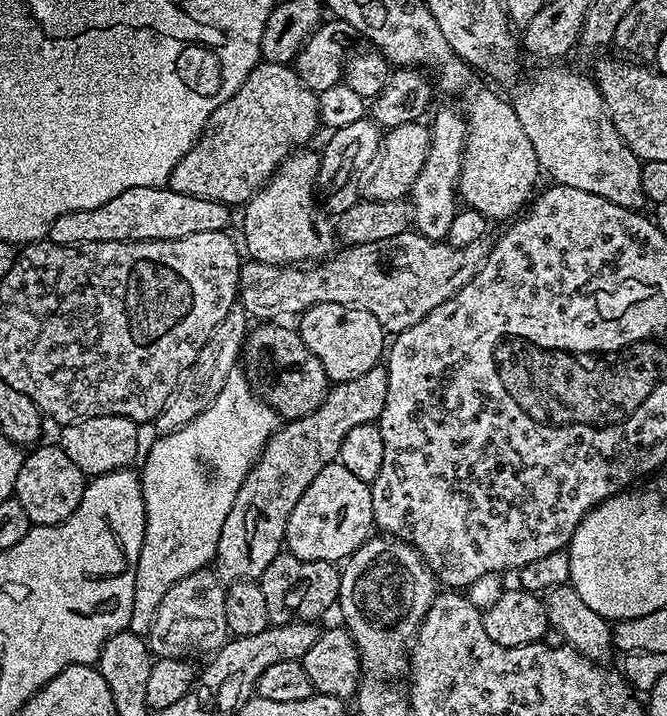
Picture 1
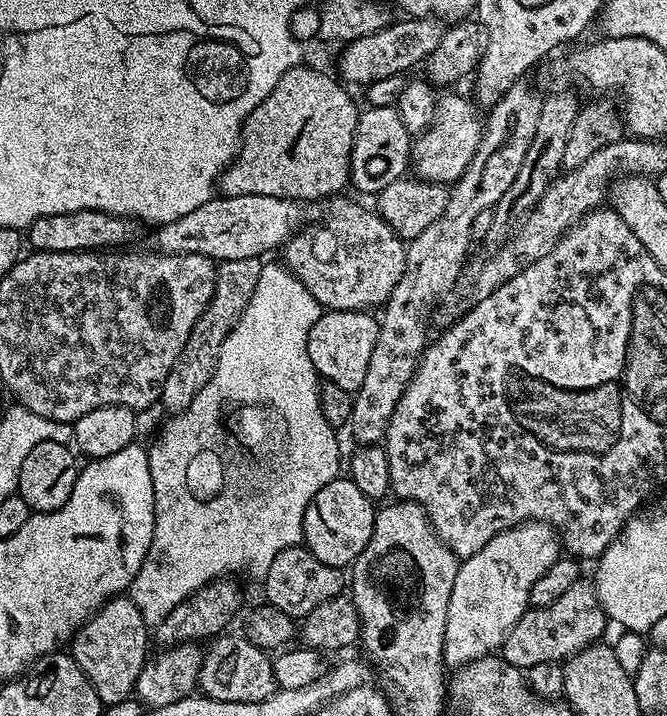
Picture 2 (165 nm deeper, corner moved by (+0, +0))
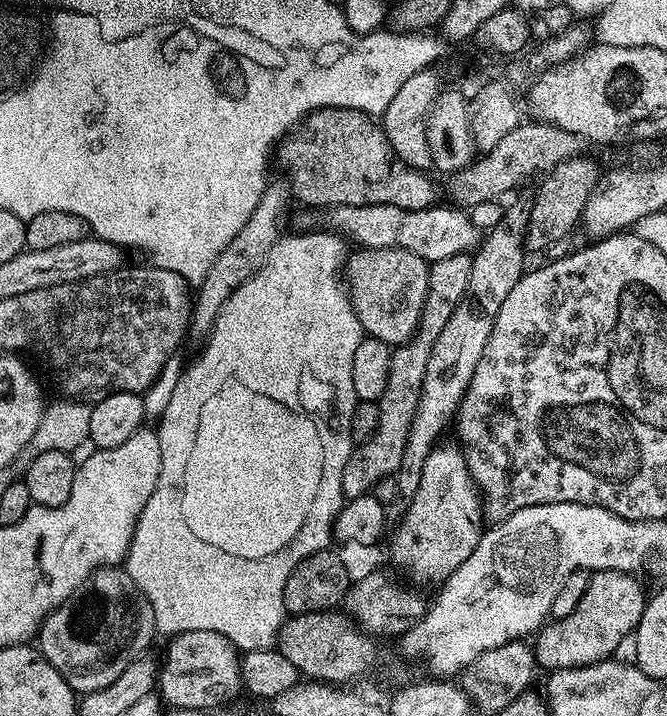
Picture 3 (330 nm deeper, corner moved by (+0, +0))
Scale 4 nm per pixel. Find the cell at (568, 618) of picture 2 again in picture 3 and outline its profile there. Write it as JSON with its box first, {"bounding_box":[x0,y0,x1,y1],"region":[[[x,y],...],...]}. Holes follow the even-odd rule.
{"bounding_box":[534,570,646,670],"region":[[[618,570],[591,573],[590,586],[586,590],[586,594],[582,594],[582,602],[578,602],[578,606],[574,606],[574,610],[570,610],[570,614],[566,614],[566,618],[545,623],[535,637],[534,651],[537,665],[541,669],[548,668],[547,670],[581,668],[613,659],[615,650],[621,645],[622,638],[635,633],[638,622],[642,618],[646,591],[644,592],[643,586],[636,580],[639,579],[633,573]]]}

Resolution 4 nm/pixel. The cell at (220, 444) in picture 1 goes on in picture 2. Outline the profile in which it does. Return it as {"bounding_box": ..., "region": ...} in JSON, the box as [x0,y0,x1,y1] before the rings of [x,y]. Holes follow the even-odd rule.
{"bounding_box":[130,262,341,626],"region":[[[276,262],[276,264],[265,263],[262,275],[258,278],[258,286],[254,286],[254,294],[250,297],[250,302],[246,306],[242,318],[236,320],[236,325],[232,327],[230,334],[226,334],[226,342],[222,342],[222,350],[218,354],[218,366],[214,370],[210,382],[206,382],[206,386],[202,386],[202,390],[198,390],[194,402],[190,402],[190,406],[186,406],[186,410],[175,413],[159,429],[155,439],[151,441],[153,444],[150,444],[148,448],[148,461],[150,462],[150,478],[154,482],[156,525],[154,526],[154,538],[150,542],[150,550],[146,554],[138,574],[132,579],[130,589],[134,606],[138,606],[142,618],[149,626],[159,624],[161,616],[174,610],[174,606],[178,606],[190,594],[194,594],[211,580],[227,577],[229,573],[236,572],[239,568],[248,576],[262,578],[266,574],[266,570],[270,570],[270,562],[274,562],[274,558],[278,558],[278,554],[282,550],[297,547],[303,541],[304,515],[308,504],[314,498],[314,494],[318,494],[318,490],[322,490],[322,486],[326,486],[341,475],[340,440],[336,437],[339,435],[337,429],[333,428],[330,422],[326,422],[324,404],[320,400],[322,380],[316,375],[314,362],[310,362],[310,354],[308,353],[310,326],[314,326],[314,322],[318,322],[321,311],[320,304],[314,298],[314,294],[310,294],[310,290],[306,290],[306,286],[302,286],[300,279],[290,269],[284,267],[280,262]]]}

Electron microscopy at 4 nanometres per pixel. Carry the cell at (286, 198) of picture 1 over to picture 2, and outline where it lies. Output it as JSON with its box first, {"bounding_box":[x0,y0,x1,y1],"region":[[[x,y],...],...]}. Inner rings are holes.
{"bounding_box":[282,194,408,312],"region":[[[337,194],[327,201],[328,217],[325,218],[324,224],[309,223],[288,239],[282,248],[282,263],[300,279],[306,290],[310,290],[310,294],[314,294],[321,309],[334,312],[376,310],[388,303],[394,286],[398,286],[406,270],[408,250],[405,241],[400,239],[400,235],[378,212],[370,208],[368,210],[352,200],[347,200],[346,197],[347,195]]]}

